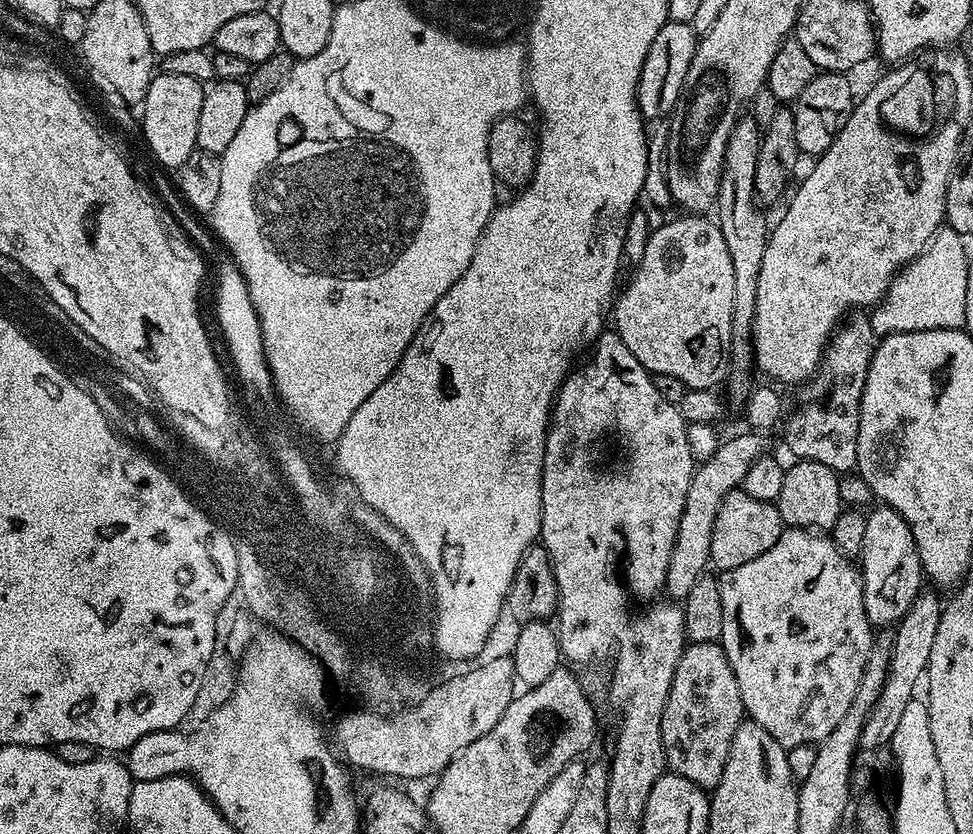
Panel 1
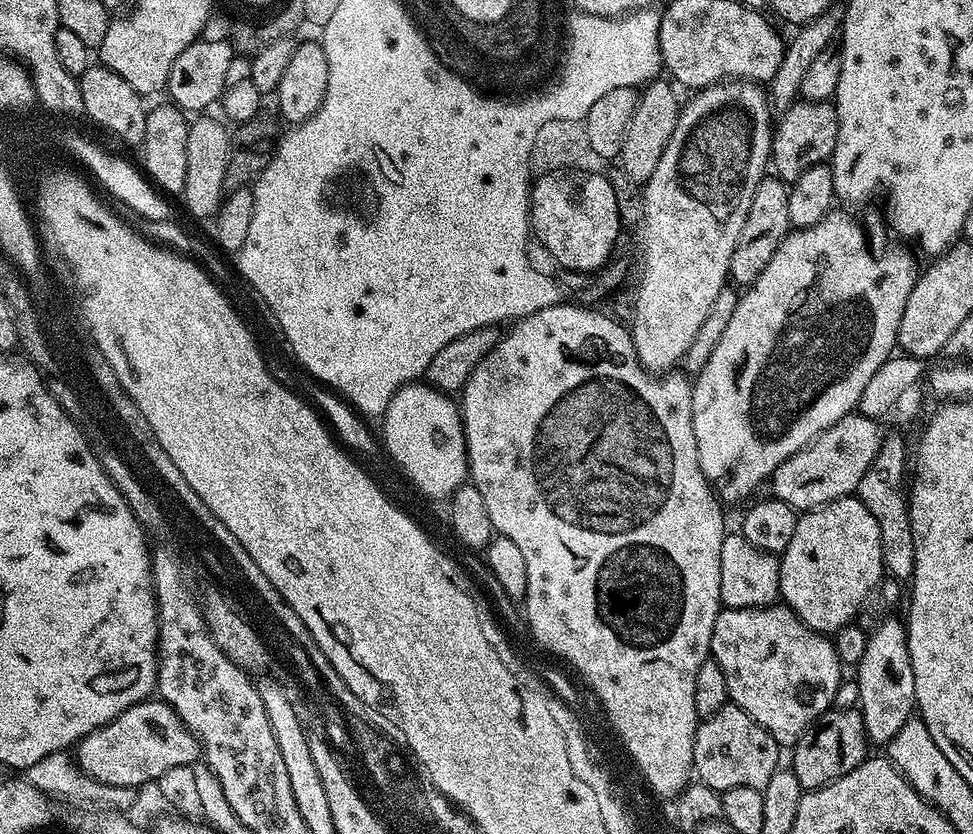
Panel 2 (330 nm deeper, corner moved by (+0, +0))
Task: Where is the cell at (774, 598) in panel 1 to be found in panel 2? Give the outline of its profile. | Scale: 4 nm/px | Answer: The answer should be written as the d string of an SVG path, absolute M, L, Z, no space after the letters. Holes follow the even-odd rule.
M780 602L769 604L766 608L724 608L716 616L716 621L714 622L710 656L711 659L716 660L718 666L721 667L722 674L725 675L729 701L736 704L742 710L746 710L746 714L750 714L750 718L754 718L754 722L758 722L758 726L765 728L774 738L774 742L778 742L782 746L796 745L802 738L804 731L807 730L822 713L829 711L829 709L833 707L834 696L842 681L842 674L840 674L842 665L836 653L835 643L833 643L827 635L807 628L787 606Z

